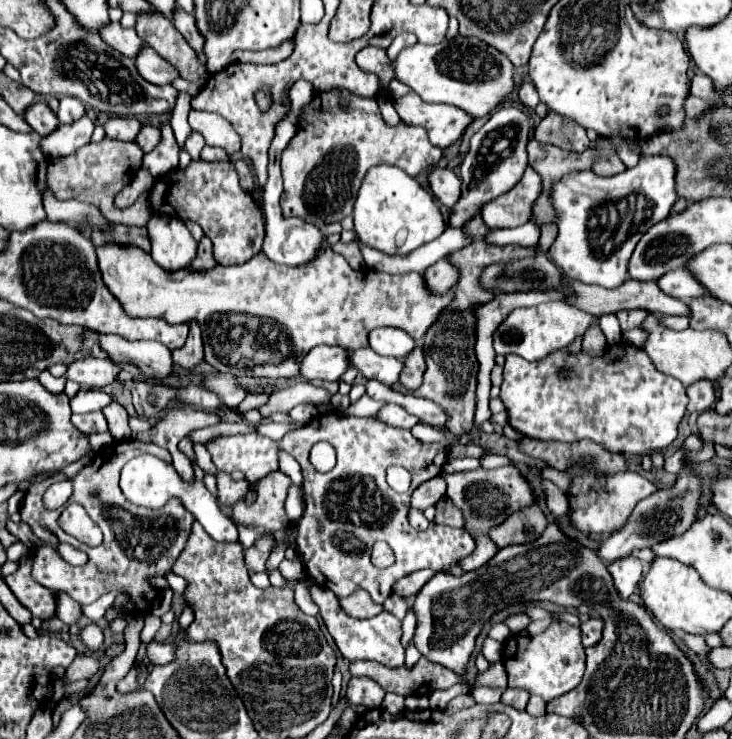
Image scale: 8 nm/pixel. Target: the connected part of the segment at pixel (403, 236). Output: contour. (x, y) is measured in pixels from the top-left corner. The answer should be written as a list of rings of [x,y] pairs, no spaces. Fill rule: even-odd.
[[[376,165],[368,169],[352,217],[358,239],[386,255],[408,255],[416,247],[442,235],[446,229],[446,221],[434,197],[424,191],[416,179],[394,165]]]

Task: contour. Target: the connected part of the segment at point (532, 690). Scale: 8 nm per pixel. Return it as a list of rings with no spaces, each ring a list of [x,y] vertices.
[[[554,621],[544,633],[530,637],[530,635],[512,635],[504,643],[504,667],[508,673],[508,687],[510,689],[526,689],[530,697],[526,711],[534,717],[540,717],[546,713],[546,703],[572,691],[582,675],[584,675],[584,647],[580,643],[580,627],[564,623],[564,621]]]

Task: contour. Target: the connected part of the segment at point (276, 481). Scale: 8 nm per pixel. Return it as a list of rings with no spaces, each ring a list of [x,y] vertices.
[[[274,471],[274,473],[266,475],[260,481],[260,485],[256,487],[254,505],[248,507],[242,501],[238,501],[232,507],[234,521],[260,525],[266,531],[286,527],[288,517],[284,513],[284,499],[288,493],[288,485],[290,485],[290,477],[284,475],[282,471]]]

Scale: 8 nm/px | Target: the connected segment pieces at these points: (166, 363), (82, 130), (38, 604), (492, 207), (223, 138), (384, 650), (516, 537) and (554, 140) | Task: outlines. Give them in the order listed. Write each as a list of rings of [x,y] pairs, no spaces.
[[[100,335],[100,349],[112,363],[132,363],[148,379],[164,379],[172,373],[172,353],[156,341],[128,341],[124,337]]]
[[[88,115],[80,117],[80,121],[74,121],[72,125],[60,123],[58,129],[54,129],[48,137],[40,139],[40,149],[48,157],[70,155],[90,141],[92,131],[94,129],[92,129],[92,121]]]
[[[28,551],[20,561],[18,561],[18,571],[6,577],[8,587],[16,595],[16,599],[32,613],[32,617],[38,617],[42,621],[50,621],[56,615],[58,599],[56,593],[40,585],[32,577],[32,553]]]
[[[528,167],[510,193],[504,193],[496,197],[496,201],[488,201],[488,205],[484,205],[482,219],[490,229],[512,229],[524,225],[532,219],[532,209],[540,193],[542,179],[532,167]]]
[[[190,111],[188,123],[196,133],[200,133],[204,137],[206,145],[222,147],[230,155],[240,151],[240,137],[232,129],[232,125],[228,125],[228,121],[224,121],[224,117],[220,117],[216,113],[206,113],[206,111]]]
[[[312,585],[310,595],[312,595],[314,603],[318,605],[320,617],[324,619],[324,623],[328,627],[328,633],[334,637],[336,647],[340,649],[340,653],[348,661],[370,659],[370,661],[378,661],[386,667],[402,667],[404,665],[404,647],[400,643],[402,629],[400,629],[400,621],[392,613],[382,611],[380,615],[362,621],[362,619],[348,617],[348,613],[344,613],[344,609],[340,609],[338,597],[330,589],[324,589],[320,585]]]
[[[530,505],[528,509],[520,509],[504,521],[504,525],[498,525],[488,533],[488,537],[496,543],[496,547],[506,547],[512,543],[530,543],[542,535],[548,521],[542,515],[542,511],[536,505]]]
[[[548,109],[548,115],[536,127],[534,137],[536,141],[544,141],[568,151],[584,151],[590,147],[586,129],[582,125],[576,125],[576,121],[570,121],[568,117],[560,117],[552,109]]]

